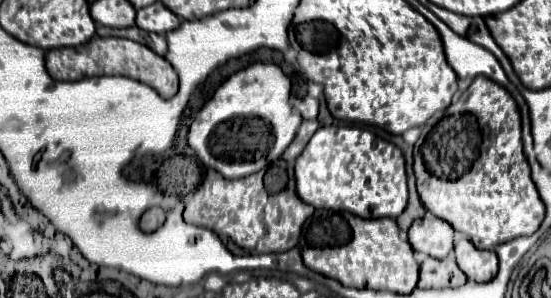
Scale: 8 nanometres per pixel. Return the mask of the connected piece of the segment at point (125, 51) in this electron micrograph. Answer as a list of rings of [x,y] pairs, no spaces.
[[[93,37],[85,45],[79,47],[65,47],[65,49],[51,49],[45,53],[45,67],[55,81],[79,81],[83,77],[93,75],[123,75],[137,79],[149,87],[153,87],[161,97],[173,97],[179,87],[177,73],[173,67],[159,55],[155,55],[149,47],[117,37]]]

